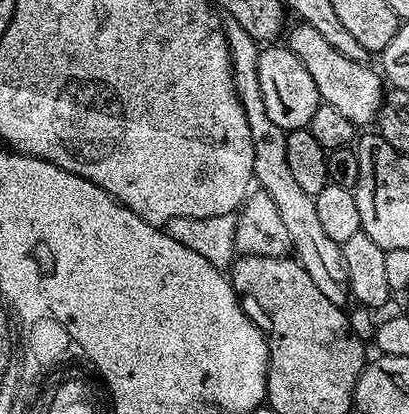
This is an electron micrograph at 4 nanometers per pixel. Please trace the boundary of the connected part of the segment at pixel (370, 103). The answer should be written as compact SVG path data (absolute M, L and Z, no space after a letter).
M298 21L296 25L288 27L287 45L291 53L299 56L299 64L307 68L311 80L315 80L315 88L319 88L322 103L347 116L347 120L351 120L354 127L372 127L369 125L378 121L381 103L384 102L387 93L382 75L376 69L373 71L372 65L347 60L347 56L335 52L335 48L331 48L331 44L327 44L327 40L323 40L323 36L319 36L319 32L315 32L315 28L311 28L306 22Z

